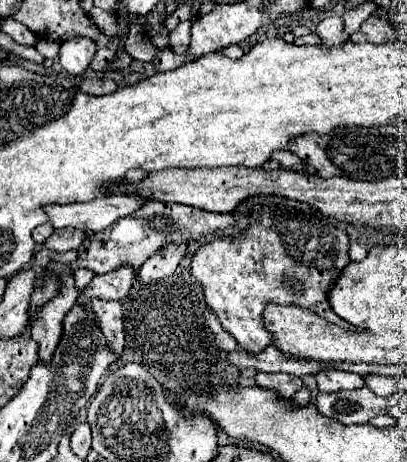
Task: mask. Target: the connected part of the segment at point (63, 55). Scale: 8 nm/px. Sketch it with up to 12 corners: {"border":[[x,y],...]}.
{"border":[[72,38],[60,44],[58,60],[80,76],[96,54],[94,40]]}

